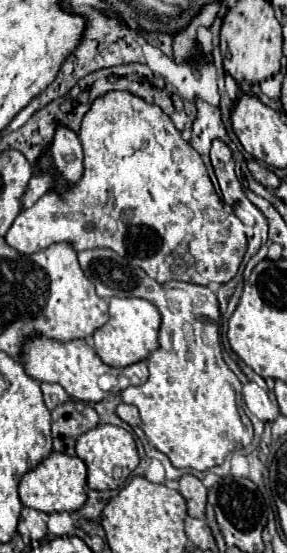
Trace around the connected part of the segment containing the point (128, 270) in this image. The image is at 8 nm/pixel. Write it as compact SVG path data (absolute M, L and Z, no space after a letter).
M106 248L78 252L78 264L96 286L100 298L144 298L162 314L160 348L148 358L150 376L146 384L126 388L120 394L122 402L134 404L140 410L148 442L164 452L174 468L194 470L220 466L230 452L250 445L253 425L239 406L243 385L222 358L216 294L206 286L188 282L172 280L158 284L142 268Z

